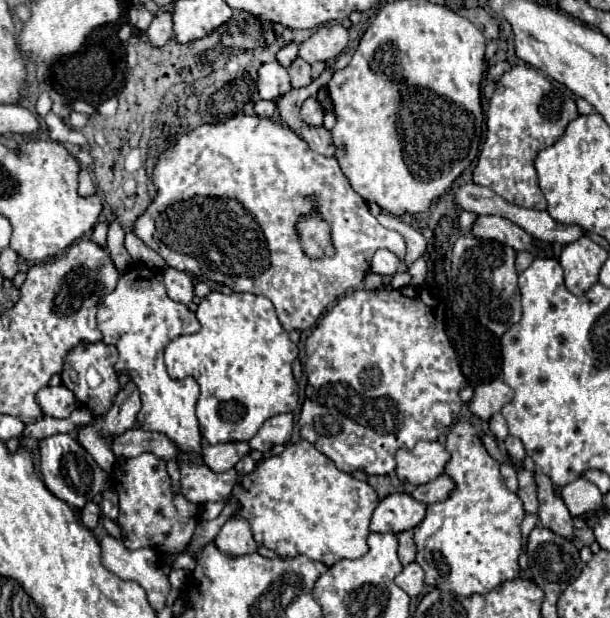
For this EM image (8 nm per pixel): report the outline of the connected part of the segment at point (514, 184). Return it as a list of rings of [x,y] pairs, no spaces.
[[[515,65],[507,71],[489,101],[487,109],[487,139],[473,171],[473,183],[489,187],[505,201],[545,211],[547,201],[537,185],[537,171],[533,167],[541,149],[551,147],[563,137],[567,125],[579,117],[575,101],[555,87],[541,71],[529,65]]]

